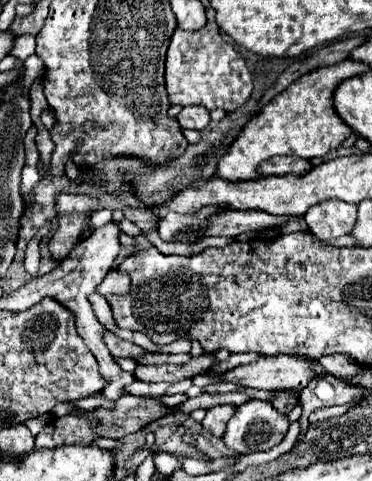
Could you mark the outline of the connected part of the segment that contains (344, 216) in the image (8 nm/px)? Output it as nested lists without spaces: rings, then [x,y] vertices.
[[[326,199],[310,207],[304,215],[310,233],[320,241],[336,239],[348,235],[356,223],[356,205],[344,203],[340,199]]]

